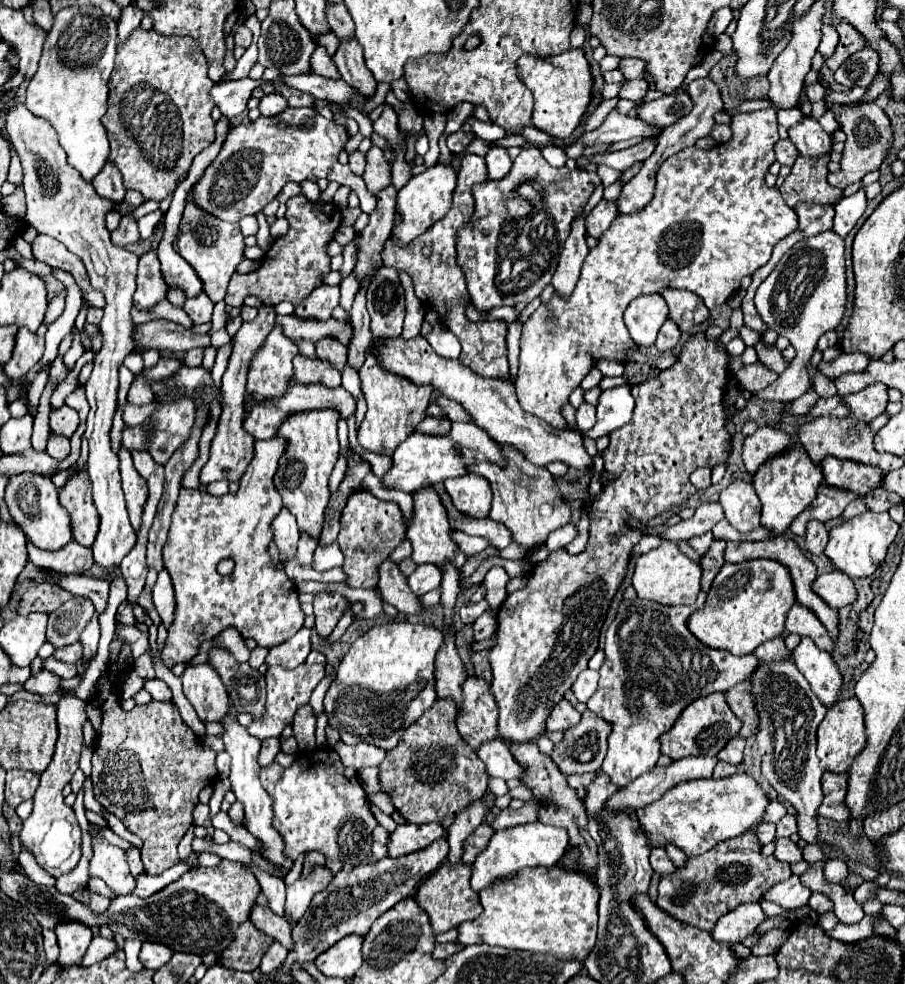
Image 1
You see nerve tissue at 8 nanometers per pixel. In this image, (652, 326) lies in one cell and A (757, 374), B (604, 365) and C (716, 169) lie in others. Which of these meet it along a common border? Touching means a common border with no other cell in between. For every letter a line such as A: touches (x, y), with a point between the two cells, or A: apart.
A: apart
B: apart
C: touches (624, 312)

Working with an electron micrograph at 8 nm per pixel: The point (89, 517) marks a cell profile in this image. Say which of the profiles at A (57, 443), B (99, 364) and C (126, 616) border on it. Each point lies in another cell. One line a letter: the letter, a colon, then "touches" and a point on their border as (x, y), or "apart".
A: apart
B: touches (95, 507)
C: apart

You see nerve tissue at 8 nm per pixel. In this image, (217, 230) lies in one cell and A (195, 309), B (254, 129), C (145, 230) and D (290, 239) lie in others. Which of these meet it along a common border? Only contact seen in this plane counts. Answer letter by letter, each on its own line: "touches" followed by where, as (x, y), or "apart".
A: touches (209, 297)
B: touches (211, 213)
C: apart
D: touches (228, 284)

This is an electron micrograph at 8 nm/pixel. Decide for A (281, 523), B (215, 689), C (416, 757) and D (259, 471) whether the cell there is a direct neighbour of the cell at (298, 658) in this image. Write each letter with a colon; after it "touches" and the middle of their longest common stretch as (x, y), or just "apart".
A: apart
B: apart
C: apart
D: touches (287, 639)

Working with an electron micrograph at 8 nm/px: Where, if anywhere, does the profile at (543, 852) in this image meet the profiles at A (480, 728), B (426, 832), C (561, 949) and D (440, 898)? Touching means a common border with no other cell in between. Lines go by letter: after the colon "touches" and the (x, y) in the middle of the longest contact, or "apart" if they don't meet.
A: apart
B: apart
C: touches (524, 868)
D: touches (469, 883)

